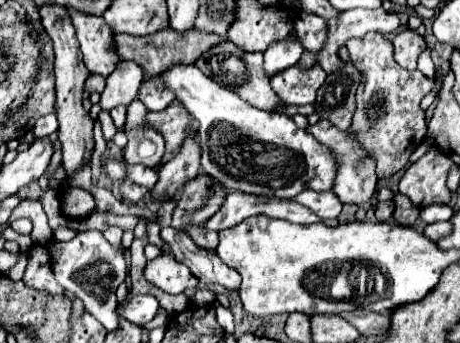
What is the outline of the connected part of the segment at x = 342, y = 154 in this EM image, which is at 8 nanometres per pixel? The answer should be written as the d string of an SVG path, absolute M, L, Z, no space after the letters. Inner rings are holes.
M320 119L316 125L310 125L308 131L320 141L326 143L326 147L334 147L334 151L338 151L338 159L342 159L342 167L338 169L336 181L334 181L334 193L338 195L338 199L342 203L350 203L350 205L364 205L370 201L372 193L374 193L374 185L378 181L376 177L376 161L366 153L366 149L356 141L356 137L352 135L350 129L340 131L334 123L330 123L328 119Z

